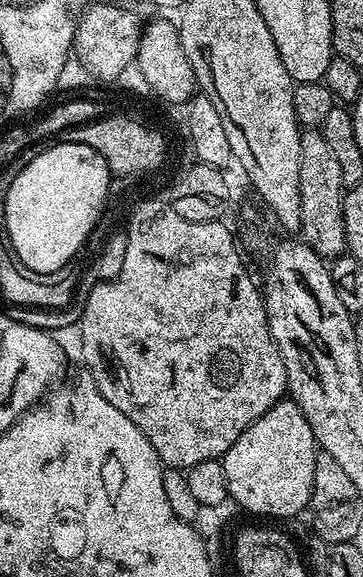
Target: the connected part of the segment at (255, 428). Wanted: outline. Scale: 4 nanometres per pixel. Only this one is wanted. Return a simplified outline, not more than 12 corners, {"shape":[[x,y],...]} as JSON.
{"shape":[[284,397],[222,457],[227,494],[259,515],[311,502],[317,444]]}

